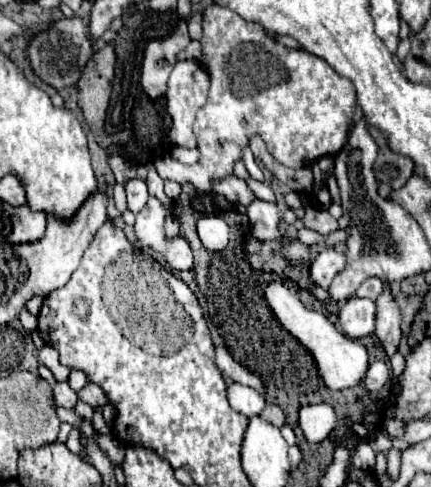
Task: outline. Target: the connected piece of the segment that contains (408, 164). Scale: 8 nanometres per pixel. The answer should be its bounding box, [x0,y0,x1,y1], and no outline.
[369,127,413,189]

